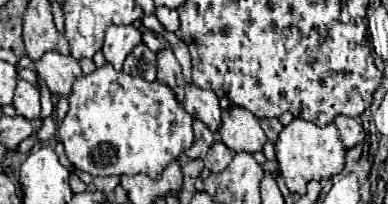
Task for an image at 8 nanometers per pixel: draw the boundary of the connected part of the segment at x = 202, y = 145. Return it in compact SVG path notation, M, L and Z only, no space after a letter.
M195 120L193 128L195 128L195 142L189 150L185 150L185 156L187 158L201 158L209 150L209 146L213 144L213 132L199 120Z

